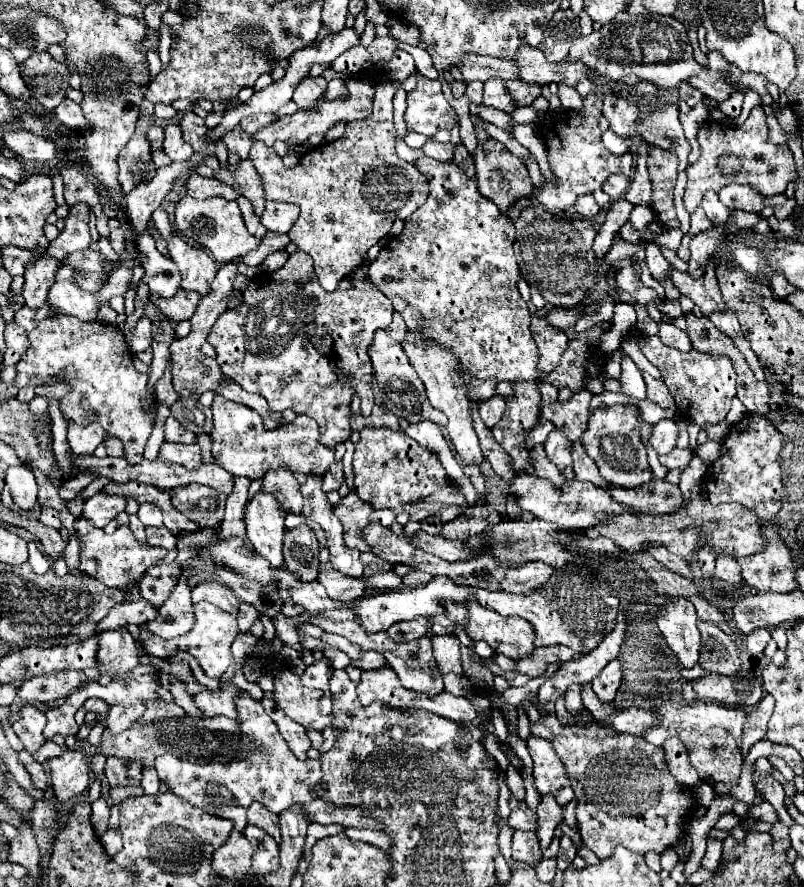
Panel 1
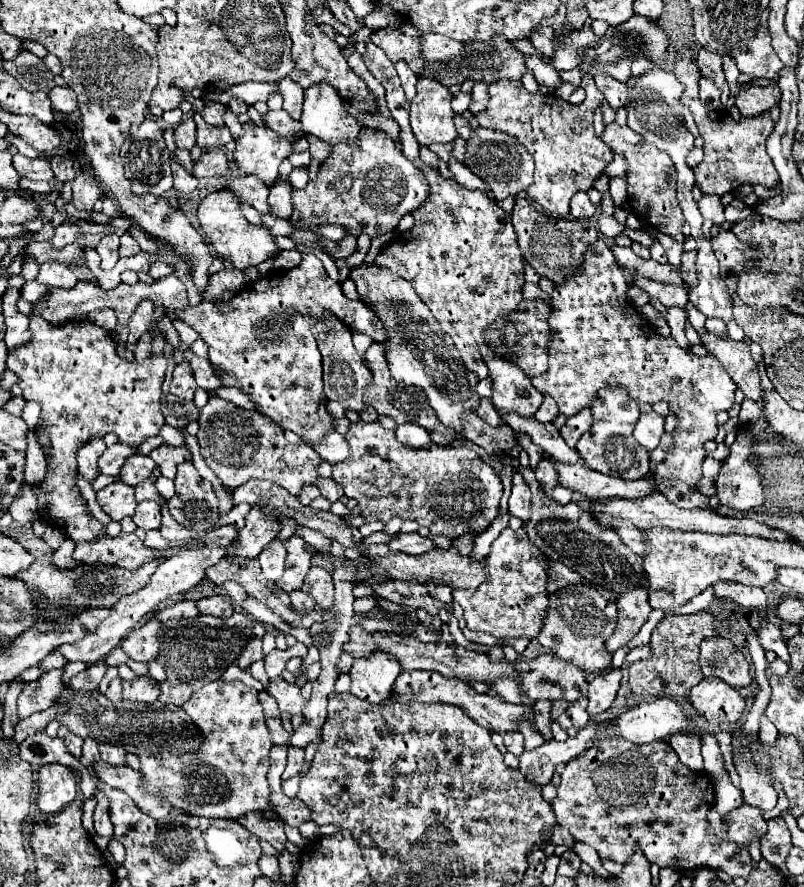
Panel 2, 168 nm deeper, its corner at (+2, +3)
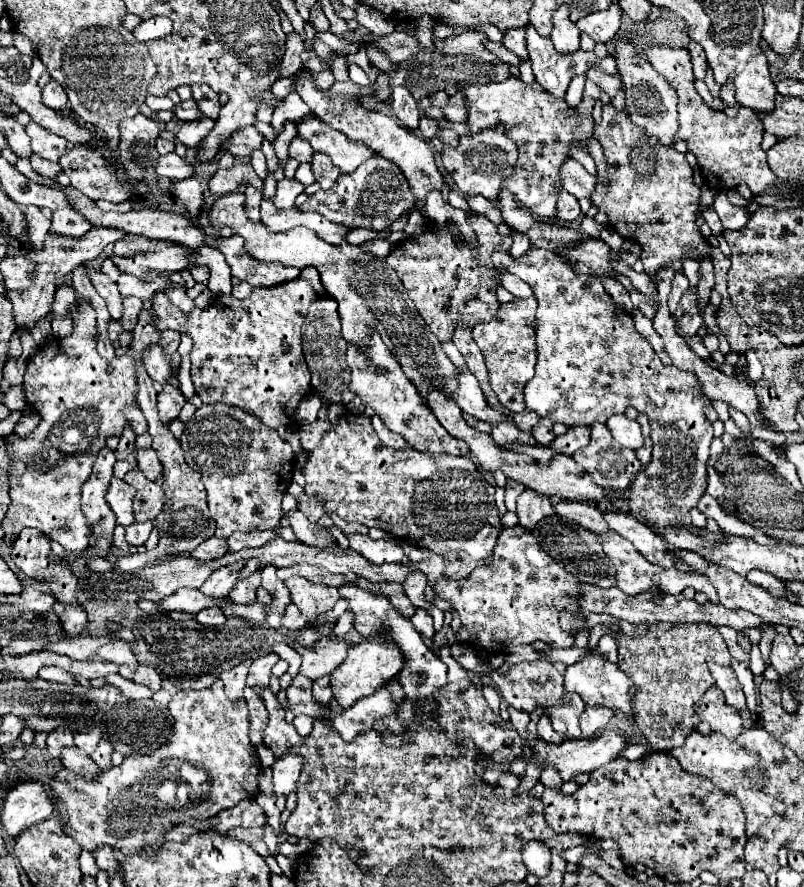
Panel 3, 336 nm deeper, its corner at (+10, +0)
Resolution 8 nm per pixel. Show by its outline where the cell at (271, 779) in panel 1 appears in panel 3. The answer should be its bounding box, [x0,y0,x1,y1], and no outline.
[52,678,260,854]

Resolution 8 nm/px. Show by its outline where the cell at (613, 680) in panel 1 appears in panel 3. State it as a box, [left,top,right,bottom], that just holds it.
[580,706,614,738]

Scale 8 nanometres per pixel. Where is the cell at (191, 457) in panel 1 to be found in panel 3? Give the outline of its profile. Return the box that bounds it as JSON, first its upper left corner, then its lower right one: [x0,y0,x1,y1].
[138,448,162,480]

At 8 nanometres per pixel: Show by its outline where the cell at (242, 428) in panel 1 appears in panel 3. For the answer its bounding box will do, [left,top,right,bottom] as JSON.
[180,404,294,538]

